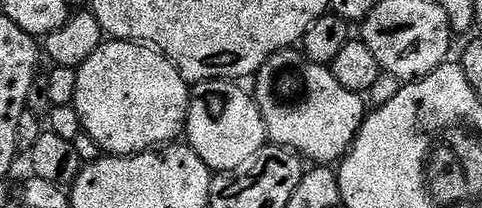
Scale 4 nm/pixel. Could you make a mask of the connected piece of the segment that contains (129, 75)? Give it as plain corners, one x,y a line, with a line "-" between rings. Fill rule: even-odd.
105,41
104,45
76,70
78,88
75,108
85,135
89,134
108,156
131,156
175,143
188,124
190,83
159,50
138,42

